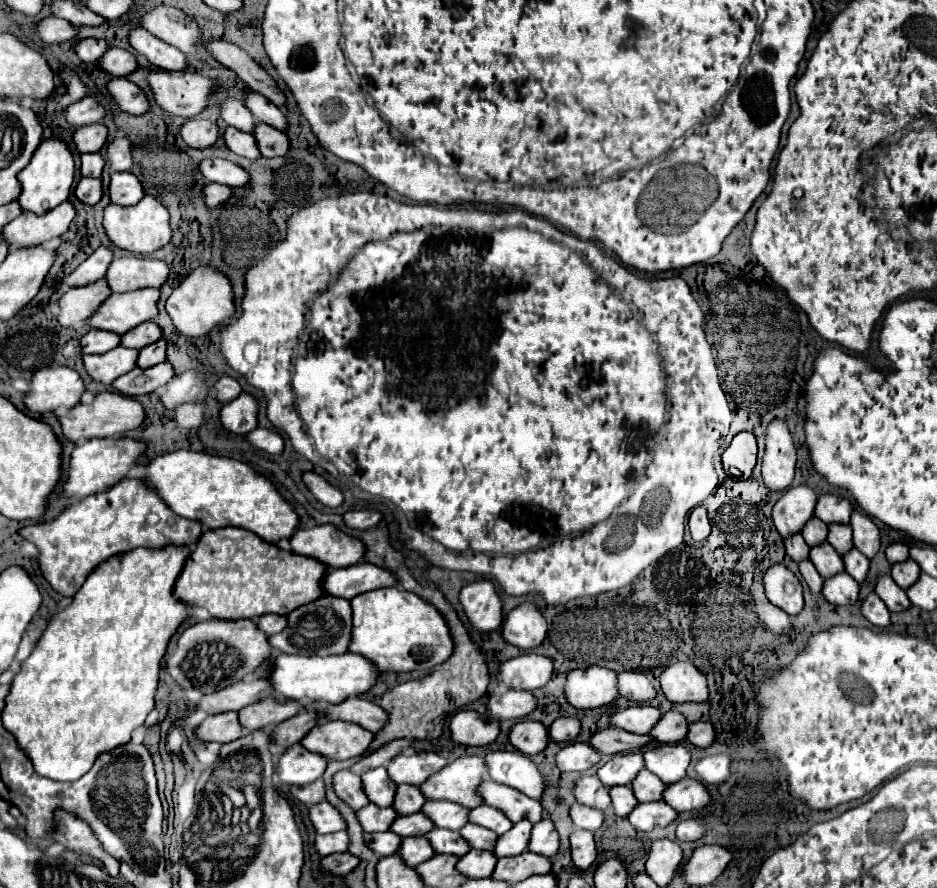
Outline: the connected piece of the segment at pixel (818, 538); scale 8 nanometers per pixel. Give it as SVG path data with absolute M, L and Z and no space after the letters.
M812 516L812 518L806 522L806 528L802 528L800 534L804 536L804 540L806 540L808 546L816 546L816 544L822 544L822 542L826 540L826 536L828 536L828 526L826 526L822 520L818 520L816 516Z

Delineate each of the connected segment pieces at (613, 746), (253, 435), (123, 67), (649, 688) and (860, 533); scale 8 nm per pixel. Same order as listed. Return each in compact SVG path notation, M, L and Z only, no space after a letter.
M604 728L594 732L588 742L602 754L620 754L642 748L646 742L650 742L650 736L638 736L620 728Z
M256 428L254 432L250 432L246 436L246 440L254 448L258 448L262 452L268 452L268 454L280 454L282 448L284 448L282 436L278 432L274 432L274 430L266 430L266 428Z
M108 48L106 56L102 56L102 60L98 60L98 70L108 72L112 76L128 76L130 72L136 70L136 60L130 52L122 50L122 48Z
M618 672L618 694L632 702L646 702L656 696L652 682L642 672Z
M858 510L852 512L850 516L850 526L852 526L852 540L854 540L854 548L858 548L864 556L872 558L876 556L878 548L880 548L880 534L878 534L878 526L866 516L860 514Z

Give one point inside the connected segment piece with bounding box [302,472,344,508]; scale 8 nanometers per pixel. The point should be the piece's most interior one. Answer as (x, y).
(325, 493)

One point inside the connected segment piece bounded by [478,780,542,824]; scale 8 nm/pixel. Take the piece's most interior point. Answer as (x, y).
(519, 807)

